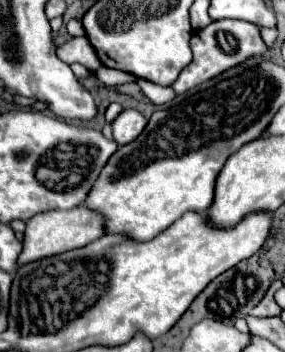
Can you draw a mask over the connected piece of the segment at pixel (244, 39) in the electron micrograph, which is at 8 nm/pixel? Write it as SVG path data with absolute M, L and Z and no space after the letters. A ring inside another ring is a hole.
M217 20L211 22L209 26L197 30L191 38L191 50L193 50L193 60L191 64L187 64L179 78L171 84L171 88L181 94L201 82L207 82L211 78L215 78L217 74L241 64L245 58L249 56L257 56L263 54L267 50L265 42L259 36L259 28L251 22L243 22L243 20Z

